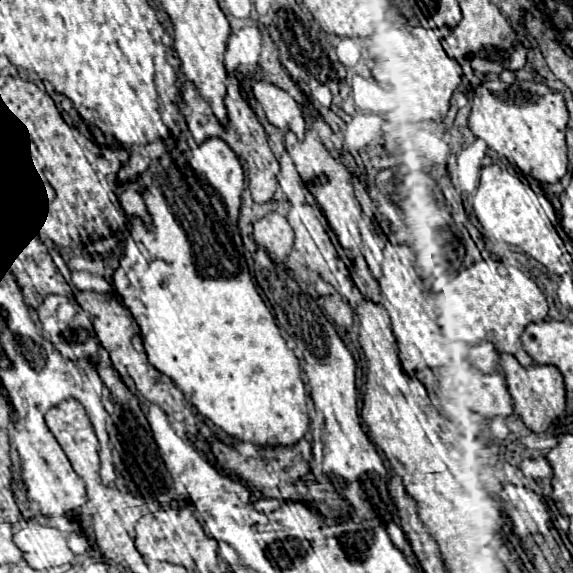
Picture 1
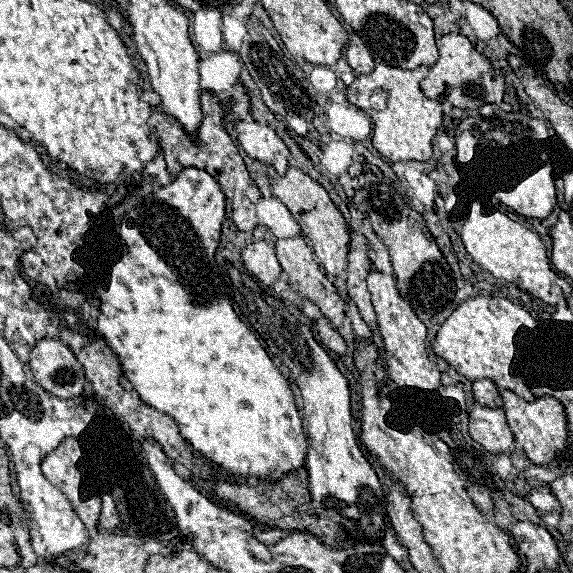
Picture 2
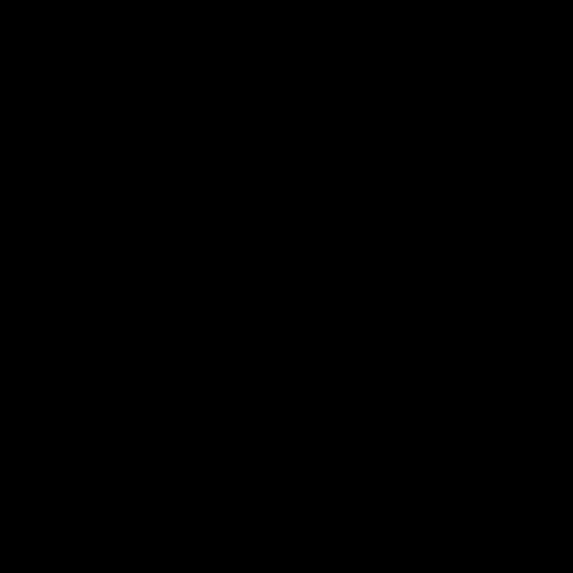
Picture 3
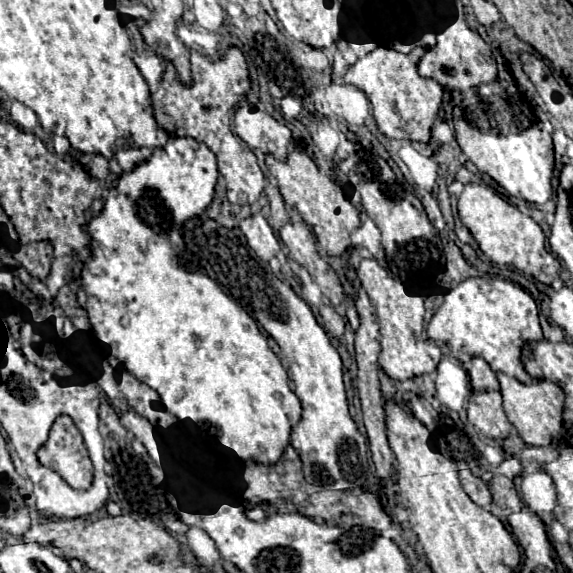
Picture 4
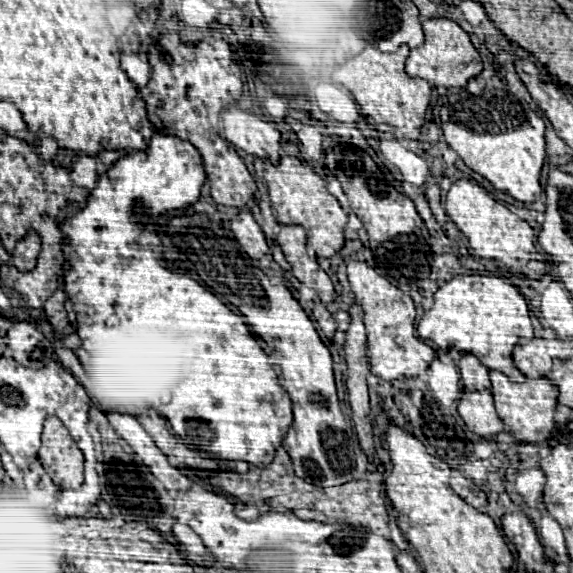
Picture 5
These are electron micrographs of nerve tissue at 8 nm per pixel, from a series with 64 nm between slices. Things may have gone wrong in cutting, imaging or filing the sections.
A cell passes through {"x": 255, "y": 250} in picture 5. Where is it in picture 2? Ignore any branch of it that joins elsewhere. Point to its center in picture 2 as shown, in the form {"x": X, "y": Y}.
{"x": 260, "y": 261}

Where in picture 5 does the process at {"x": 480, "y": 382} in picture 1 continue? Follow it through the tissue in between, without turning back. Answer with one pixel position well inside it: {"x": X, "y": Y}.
{"x": 476, "y": 407}

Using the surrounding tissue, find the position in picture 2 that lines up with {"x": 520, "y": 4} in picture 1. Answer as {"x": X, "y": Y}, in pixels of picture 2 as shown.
{"x": 495, "y": 39}

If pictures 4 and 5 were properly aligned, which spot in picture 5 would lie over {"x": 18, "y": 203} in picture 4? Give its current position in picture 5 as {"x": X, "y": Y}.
{"x": 5, "y": 207}

